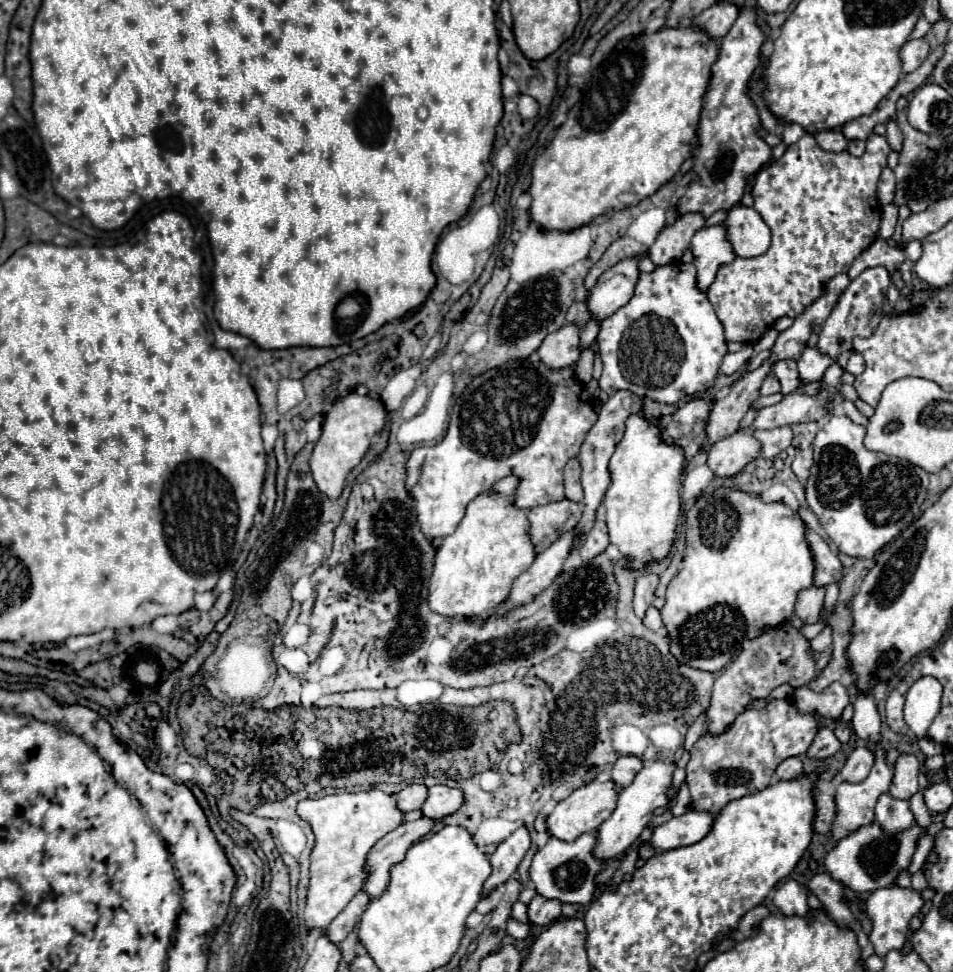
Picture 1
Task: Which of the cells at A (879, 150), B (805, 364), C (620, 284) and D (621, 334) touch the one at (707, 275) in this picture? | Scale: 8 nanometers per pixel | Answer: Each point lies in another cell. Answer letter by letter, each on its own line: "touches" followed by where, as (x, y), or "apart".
A: touches (717, 272)
B: apart
C: apart
D: touches (695, 280)

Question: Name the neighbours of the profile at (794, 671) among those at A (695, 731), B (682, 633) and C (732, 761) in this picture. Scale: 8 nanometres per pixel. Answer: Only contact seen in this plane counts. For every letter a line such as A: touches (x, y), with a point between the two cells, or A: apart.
A: touches (703, 723)
B: touches (771, 627)
C: touches (727, 728)

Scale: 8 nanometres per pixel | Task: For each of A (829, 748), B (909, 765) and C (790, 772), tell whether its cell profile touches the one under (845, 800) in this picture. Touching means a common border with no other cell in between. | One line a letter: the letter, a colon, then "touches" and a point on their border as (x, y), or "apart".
A: apart
B: touches (892, 778)
C: apart

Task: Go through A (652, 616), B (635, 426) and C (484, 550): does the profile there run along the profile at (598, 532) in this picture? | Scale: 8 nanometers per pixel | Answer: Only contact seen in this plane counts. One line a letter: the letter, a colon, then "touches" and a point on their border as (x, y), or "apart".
A: apart
B: touches (606, 524)
C: apart

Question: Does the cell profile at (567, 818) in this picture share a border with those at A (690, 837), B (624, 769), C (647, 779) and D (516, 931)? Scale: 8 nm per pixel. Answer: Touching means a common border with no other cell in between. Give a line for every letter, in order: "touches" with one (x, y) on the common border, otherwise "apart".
A: apart
B: touches (614, 784)
C: touches (610, 813)
D: apart

